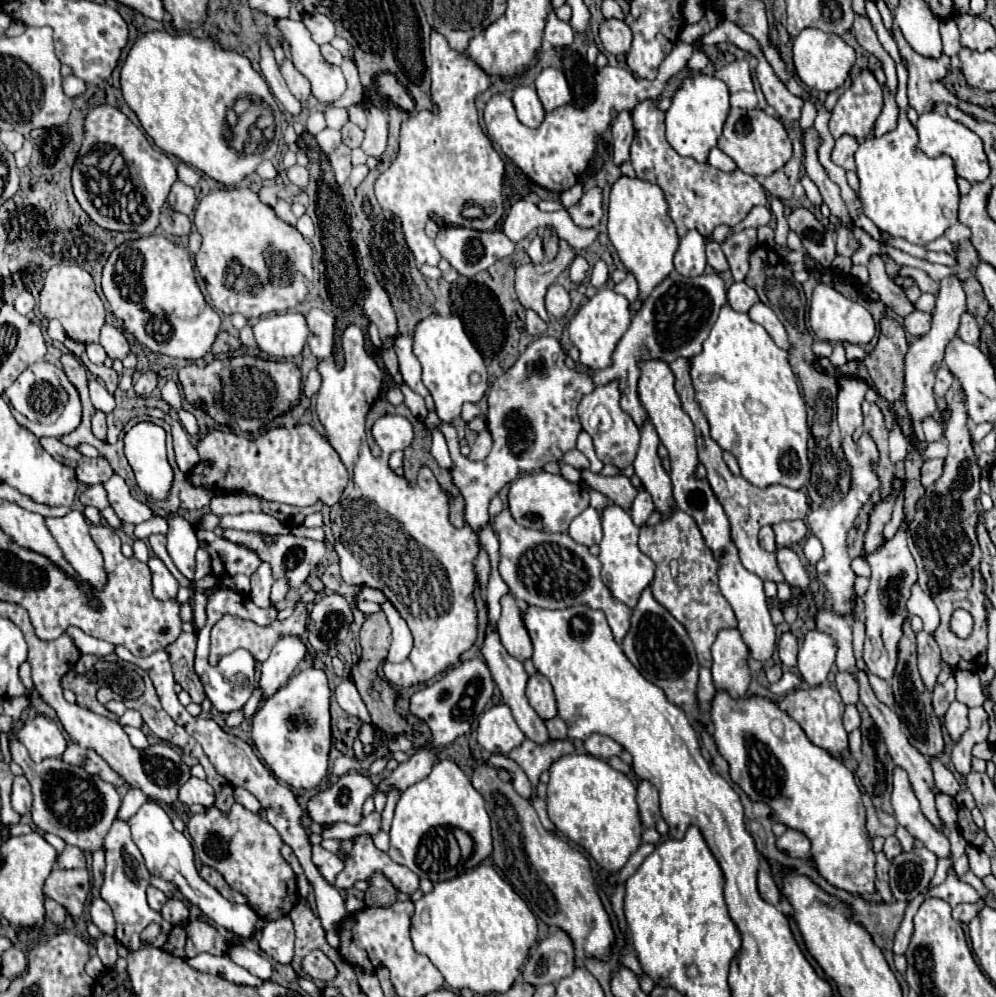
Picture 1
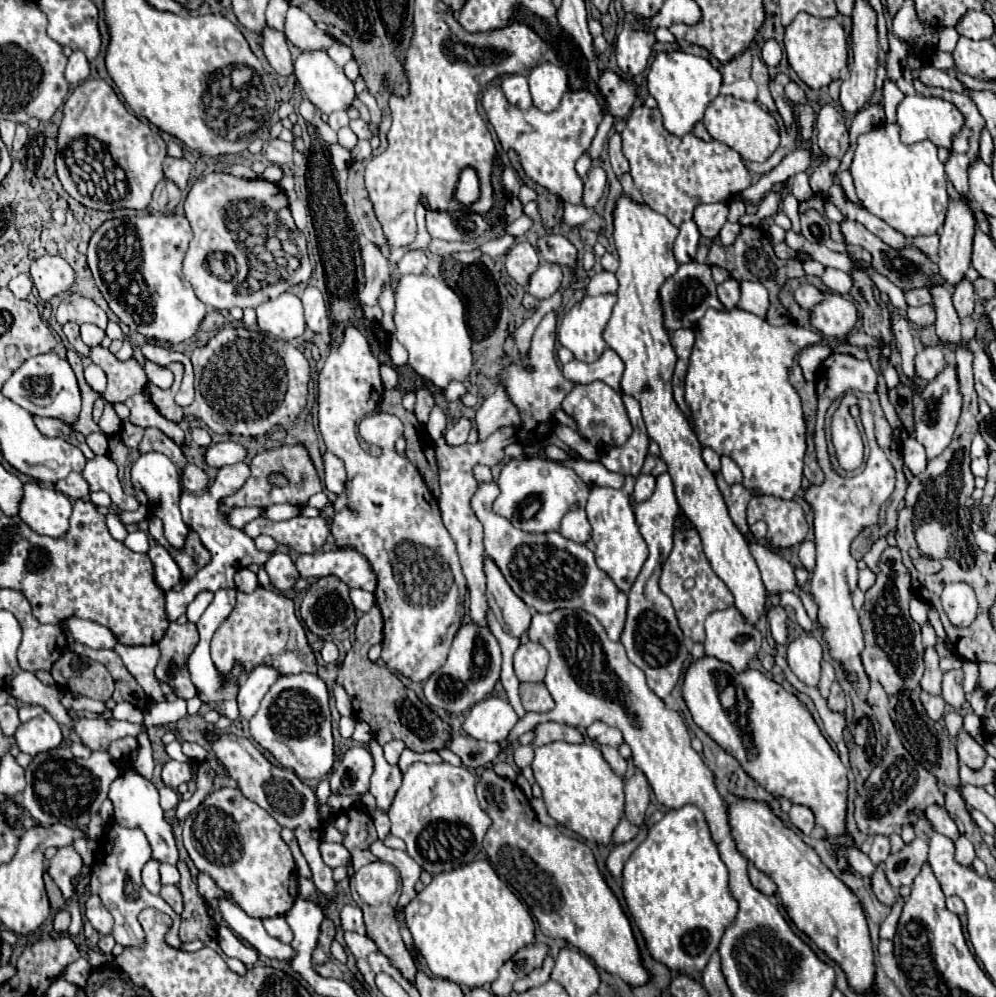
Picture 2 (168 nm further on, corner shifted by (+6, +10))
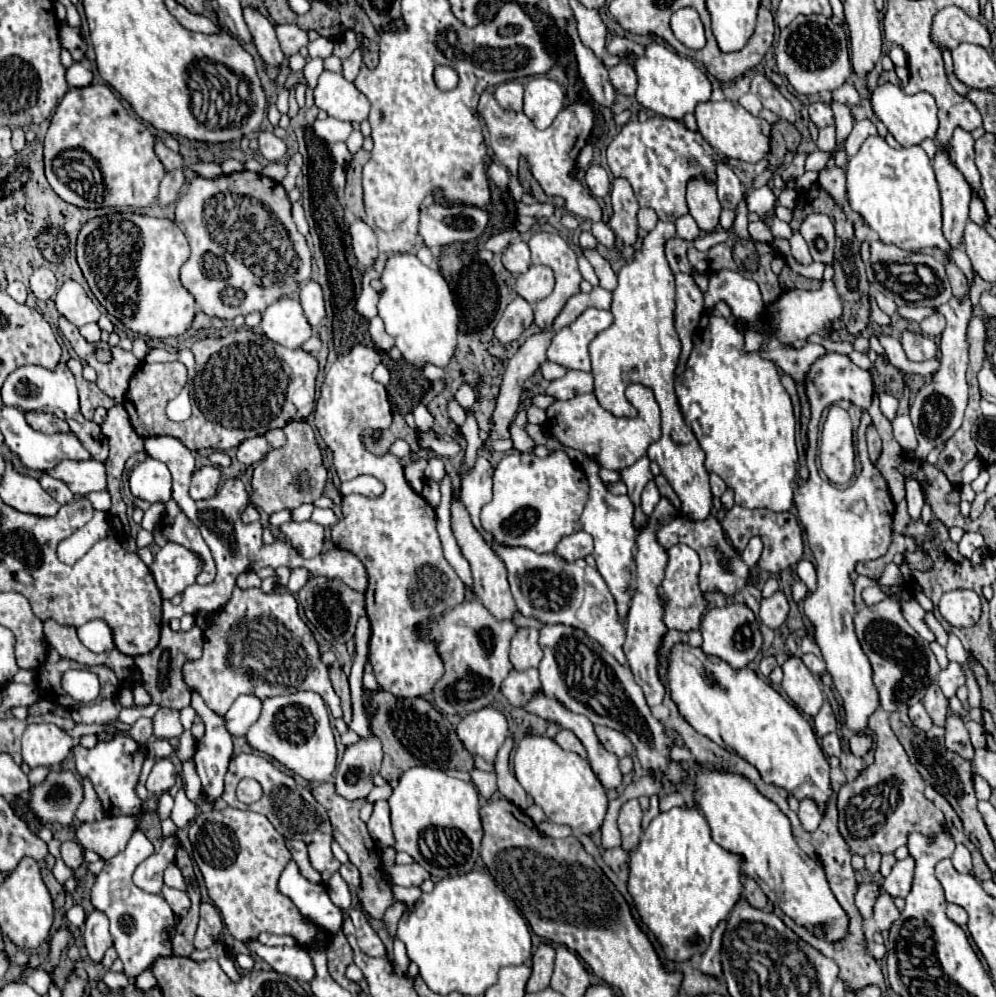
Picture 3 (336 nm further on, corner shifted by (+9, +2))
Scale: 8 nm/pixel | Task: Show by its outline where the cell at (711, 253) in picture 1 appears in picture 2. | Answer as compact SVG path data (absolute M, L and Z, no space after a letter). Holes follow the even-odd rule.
M725 203L699 205L693 215L693 221L699 227L699 233L707 239L715 239L719 235L721 227L727 223L727 211L729 211L729 207Z

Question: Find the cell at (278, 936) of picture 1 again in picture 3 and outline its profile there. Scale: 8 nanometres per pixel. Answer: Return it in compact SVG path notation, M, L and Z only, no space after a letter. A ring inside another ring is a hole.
M260 933L258 941L264 945L296 945L296 941L290 935L272 935L272 933Z

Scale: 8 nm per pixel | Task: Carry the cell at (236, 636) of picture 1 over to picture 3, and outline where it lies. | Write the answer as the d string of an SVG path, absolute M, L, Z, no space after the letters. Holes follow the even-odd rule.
M234 587L230 601L208 615L206 629L204 629L204 649L198 661L186 661L182 667L182 675L186 685L196 691L204 703L218 715L224 715L228 707L236 701L238 695L256 695L258 699L268 699L276 695L290 695L298 691L314 691L318 693L332 715L338 719L342 717L340 699L332 689L328 679L328 667L320 661L318 643L308 629L308 625L298 615L298 603L290 591L274 591L264 593L262 589L238 589Z

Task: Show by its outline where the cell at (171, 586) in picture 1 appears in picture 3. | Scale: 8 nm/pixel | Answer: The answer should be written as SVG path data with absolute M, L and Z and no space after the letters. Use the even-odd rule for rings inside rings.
M168 541L156 555L150 571L162 597L172 599L174 595L184 593L188 585L196 583L196 577L202 571L202 559L194 551Z

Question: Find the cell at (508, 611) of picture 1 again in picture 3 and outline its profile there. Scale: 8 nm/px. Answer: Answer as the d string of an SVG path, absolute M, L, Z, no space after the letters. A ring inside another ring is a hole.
M456 491L452 493L450 509L452 509L452 533L454 533L454 537L456 537L456 541L458 541L460 549L462 549L462 555L470 563L476 597L482 601L482 605L486 605L486 609L496 619L512 619L512 615L516 613L516 605L514 605L514 597L510 593L510 585L508 585L508 579L506 579L504 561L494 553L494 549L488 545L488 541L482 537L482 533L472 525L470 513L462 505L462 499L456 495Z

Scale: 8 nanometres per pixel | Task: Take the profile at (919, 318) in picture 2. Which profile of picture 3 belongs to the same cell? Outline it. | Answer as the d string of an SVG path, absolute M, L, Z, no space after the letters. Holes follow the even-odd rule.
M934 313L934 315L926 317L926 319L920 323L922 333L928 335L928 337L936 337L936 335L940 335L944 327L946 327L946 319L944 319L940 313Z

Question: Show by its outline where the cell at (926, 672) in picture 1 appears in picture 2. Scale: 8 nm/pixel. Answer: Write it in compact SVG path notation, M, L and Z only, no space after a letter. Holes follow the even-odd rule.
M925 647L923 661L925 661L925 673L921 679L921 689L933 695L939 695L941 693L941 671L939 671L939 655L935 647Z

